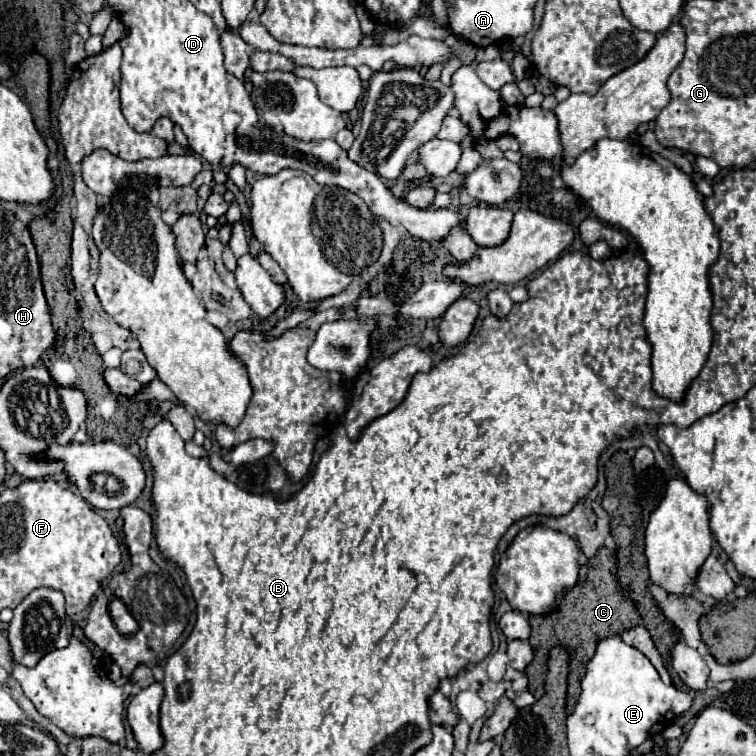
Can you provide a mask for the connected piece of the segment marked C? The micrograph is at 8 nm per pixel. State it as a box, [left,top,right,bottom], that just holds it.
[525,547,641,713]

